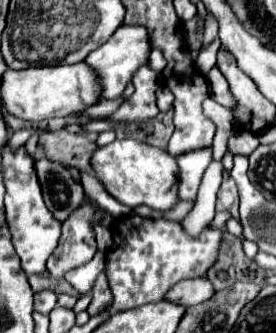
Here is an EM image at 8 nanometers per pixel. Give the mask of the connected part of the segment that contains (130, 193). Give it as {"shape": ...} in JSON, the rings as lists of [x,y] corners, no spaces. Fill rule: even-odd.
{"shape":[[[114,140],[112,144],[102,146],[94,152],[92,166],[94,166],[96,178],[106,186],[106,190],[118,202],[130,208],[148,206],[152,210],[168,212],[180,202],[178,188],[176,188],[180,168],[166,150],[148,146],[136,140]]]}

